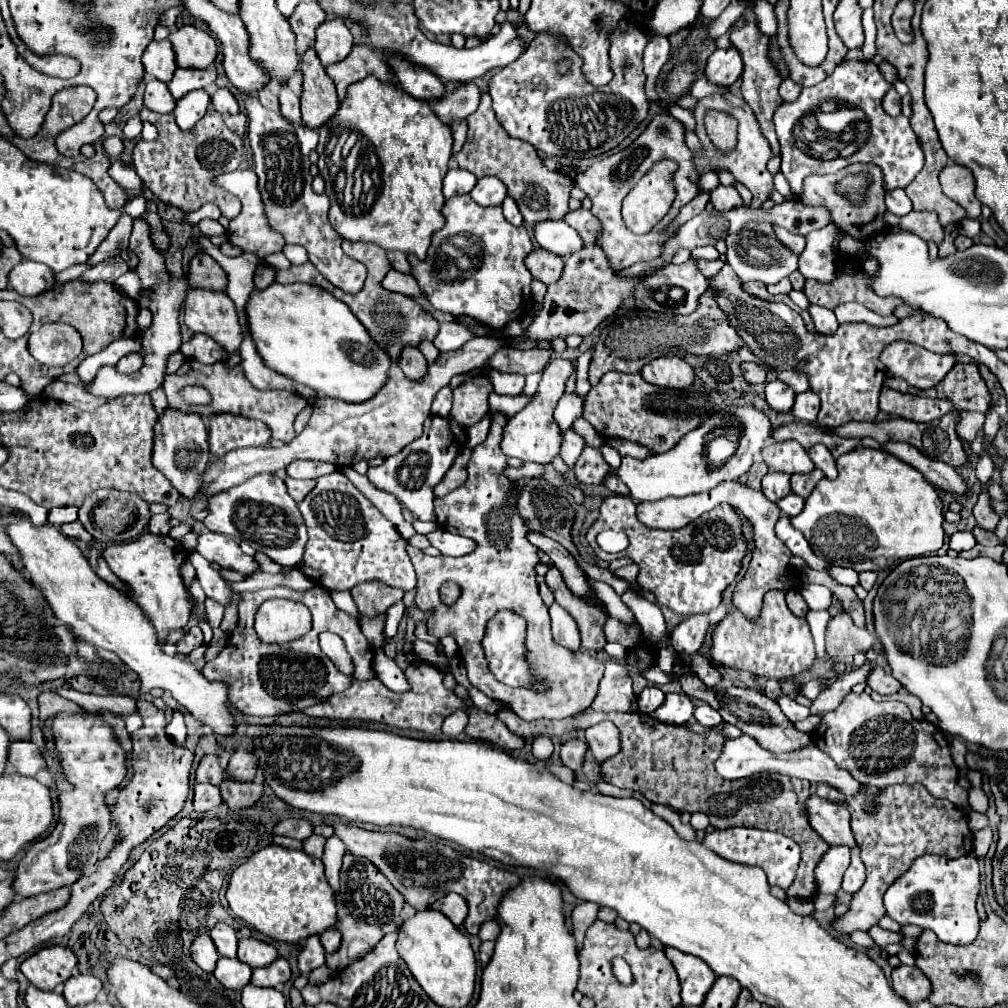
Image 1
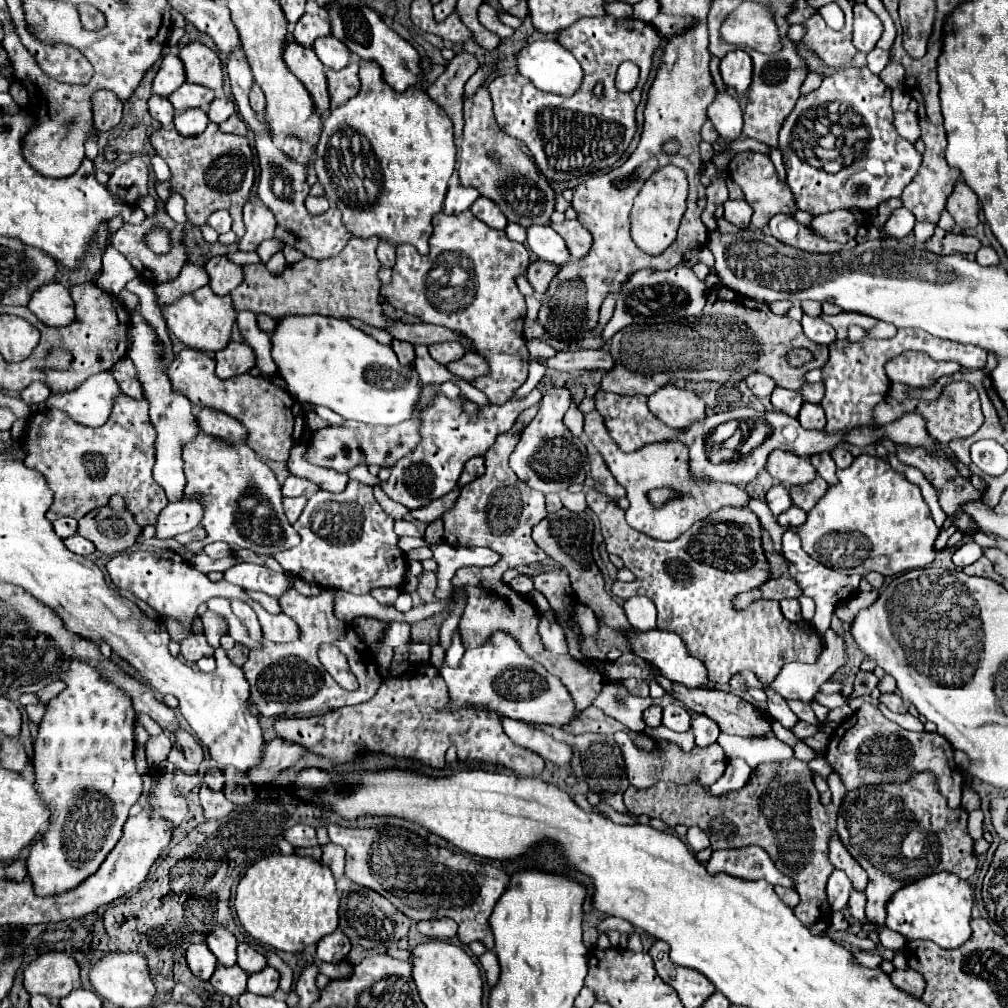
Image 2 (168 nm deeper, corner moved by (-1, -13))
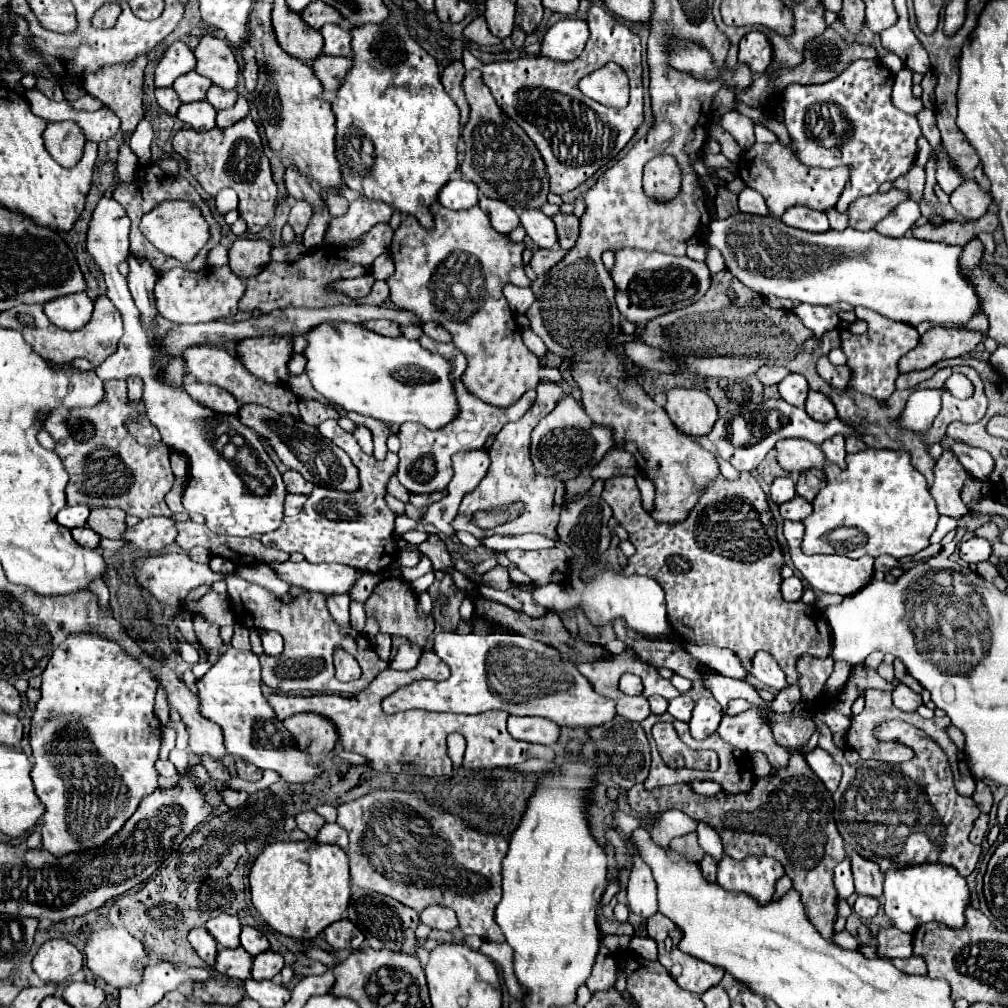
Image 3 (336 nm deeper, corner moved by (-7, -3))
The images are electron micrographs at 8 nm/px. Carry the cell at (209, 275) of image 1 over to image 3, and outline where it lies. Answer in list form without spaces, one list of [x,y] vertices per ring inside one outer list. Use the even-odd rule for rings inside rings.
[[[234,240],[228,250],[230,270],[240,278],[260,274],[264,264],[270,262],[270,248],[268,240]]]

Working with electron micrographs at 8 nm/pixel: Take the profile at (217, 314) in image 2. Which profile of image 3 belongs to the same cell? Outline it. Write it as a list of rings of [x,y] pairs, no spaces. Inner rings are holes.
[[[228,266],[202,268],[200,272],[188,272],[184,268],[172,268],[158,276],[154,296],[160,316],[176,324],[200,324],[230,318],[238,312],[238,300],[244,294],[244,280],[234,276]]]

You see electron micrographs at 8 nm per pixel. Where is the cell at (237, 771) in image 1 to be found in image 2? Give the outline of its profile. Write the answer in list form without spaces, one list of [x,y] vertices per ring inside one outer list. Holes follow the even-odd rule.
[[[274,738],[264,748],[262,766],[248,772],[248,778],[252,782],[268,782],[272,780],[280,770],[292,768],[304,754],[304,748],[298,744],[288,744],[282,738]]]

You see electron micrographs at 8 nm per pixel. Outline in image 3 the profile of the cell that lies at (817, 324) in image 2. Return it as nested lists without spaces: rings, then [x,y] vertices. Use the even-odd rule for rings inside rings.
[[[798,304],[794,308],[796,316],[810,328],[816,336],[822,336],[828,330],[836,330],[840,326],[840,318],[832,306],[812,306],[812,304]]]

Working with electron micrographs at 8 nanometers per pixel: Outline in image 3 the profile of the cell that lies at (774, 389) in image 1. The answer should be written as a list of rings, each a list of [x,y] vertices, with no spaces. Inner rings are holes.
[[[788,374],[782,382],[780,382],[780,396],[784,400],[788,400],[790,404],[796,406],[804,406],[806,396],[808,396],[808,382],[804,376],[800,374]]]

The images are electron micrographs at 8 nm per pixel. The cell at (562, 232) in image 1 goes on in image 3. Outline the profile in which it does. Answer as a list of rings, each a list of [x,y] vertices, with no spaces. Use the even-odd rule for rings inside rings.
[[[524,210],[520,214],[520,224],[526,228],[526,234],[534,240],[536,246],[540,246],[540,248],[558,246],[556,224],[542,210]]]

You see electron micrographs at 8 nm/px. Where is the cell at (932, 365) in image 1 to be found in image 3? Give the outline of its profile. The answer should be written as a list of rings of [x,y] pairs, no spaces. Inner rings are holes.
[[[932,328],[922,338],[920,344],[900,358],[900,372],[924,370],[940,360],[956,358],[974,350],[974,340],[982,340],[980,332],[968,332],[962,328]]]

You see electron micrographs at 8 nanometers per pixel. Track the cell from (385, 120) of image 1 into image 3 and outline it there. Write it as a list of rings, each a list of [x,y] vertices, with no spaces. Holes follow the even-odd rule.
[[[394,18],[352,32],[352,50],[354,68],[332,102],[342,180],[350,190],[412,214],[432,230],[430,204],[438,200],[440,188],[448,182],[450,166],[458,166],[458,106],[440,82],[436,60],[418,46],[404,24],[394,28]]]

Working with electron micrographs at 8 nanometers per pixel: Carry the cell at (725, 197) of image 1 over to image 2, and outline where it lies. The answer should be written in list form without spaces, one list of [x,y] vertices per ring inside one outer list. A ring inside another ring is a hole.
[[[728,200],[724,202],[724,218],[738,228],[748,228],[752,218],[752,208],[746,200]]]

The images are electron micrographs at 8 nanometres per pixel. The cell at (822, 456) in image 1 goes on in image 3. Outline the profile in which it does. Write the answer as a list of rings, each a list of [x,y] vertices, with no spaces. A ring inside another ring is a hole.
[[[834,436],[832,440],[826,440],[822,446],[822,452],[826,454],[826,460],[844,468],[846,462],[844,462],[844,456],[846,456],[846,450],[844,450],[844,438],[842,436]]]

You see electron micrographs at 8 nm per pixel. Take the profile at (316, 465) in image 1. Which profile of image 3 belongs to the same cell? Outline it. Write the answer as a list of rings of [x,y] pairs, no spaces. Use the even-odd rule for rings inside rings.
[[[296,470],[284,472],[284,484],[286,484],[286,490],[292,492],[292,494],[310,494],[312,488],[314,488],[314,484],[304,480],[302,474],[296,472]]]

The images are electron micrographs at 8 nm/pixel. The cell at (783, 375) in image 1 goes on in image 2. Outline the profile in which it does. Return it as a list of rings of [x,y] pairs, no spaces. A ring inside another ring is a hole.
[[[818,382],[818,384],[804,384],[800,394],[802,394],[802,398],[804,398],[806,402],[812,402],[812,404],[820,404],[820,402],[822,402],[822,398],[824,398],[822,382]]]

